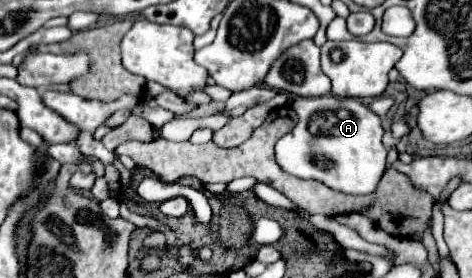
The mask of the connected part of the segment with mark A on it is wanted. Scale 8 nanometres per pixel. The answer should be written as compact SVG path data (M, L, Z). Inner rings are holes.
M321 96L321 98L297 98L293 100L293 110L299 116L297 126L285 134L275 144L275 160L277 164L293 176L299 178L313 178L329 188L343 192L343 194L371 194L381 180L383 170L387 168L387 148L383 146L383 126L381 118L373 114L365 104L355 98L337 98L337 96ZM317 158L327 158L327 164L317 164Z

